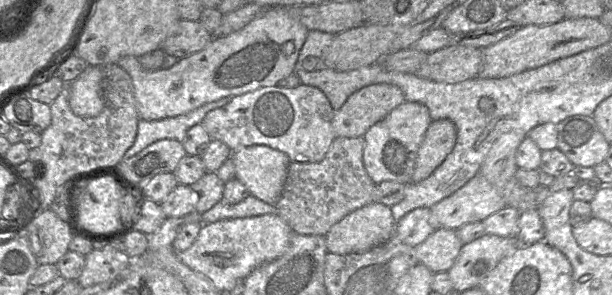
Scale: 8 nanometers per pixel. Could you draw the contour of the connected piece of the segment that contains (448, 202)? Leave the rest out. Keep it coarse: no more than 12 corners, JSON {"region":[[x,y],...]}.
{"region":[[478,173],[430,208],[435,229],[482,222],[504,207]]}

